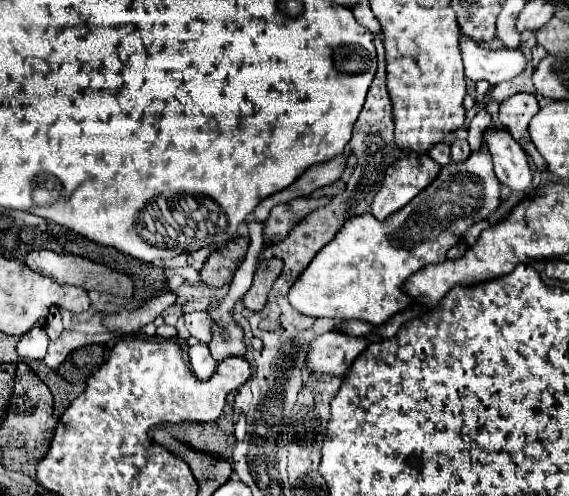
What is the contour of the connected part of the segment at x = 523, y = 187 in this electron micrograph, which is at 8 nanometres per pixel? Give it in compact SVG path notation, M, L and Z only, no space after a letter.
M487 128L483 132L483 144L493 158L493 168L499 182L507 184L511 190L531 196L535 192L531 188L531 168L523 148L513 140L513 136L507 130Z

